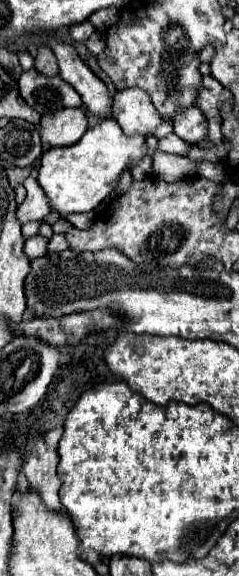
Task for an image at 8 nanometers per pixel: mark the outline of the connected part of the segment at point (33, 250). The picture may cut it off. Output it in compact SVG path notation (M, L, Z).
M36 234L36 236L28 238L26 244L24 244L24 252L26 252L28 258L38 258L38 256L48 252L48 240L42 234Z

